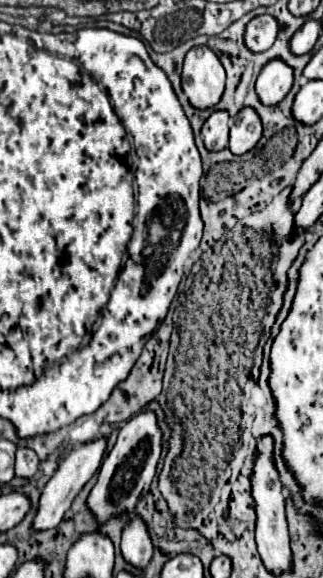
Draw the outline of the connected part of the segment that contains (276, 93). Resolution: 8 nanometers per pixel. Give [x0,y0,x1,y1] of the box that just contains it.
[257,59,293,105]

